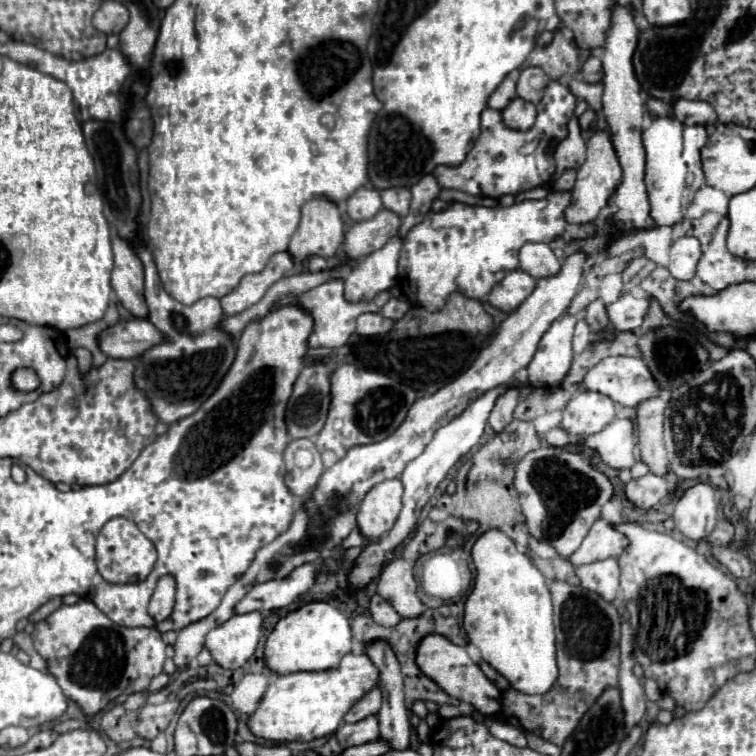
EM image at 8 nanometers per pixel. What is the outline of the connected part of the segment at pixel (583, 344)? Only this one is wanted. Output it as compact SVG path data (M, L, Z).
M584 321L576 323L576 331L574 331L574 353L584 351L590 345L590 327Z

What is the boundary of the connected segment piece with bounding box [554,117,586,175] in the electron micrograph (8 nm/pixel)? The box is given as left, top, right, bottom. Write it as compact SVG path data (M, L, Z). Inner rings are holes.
M574 117L568 123L568 135L564 141L556 145L554 161L556 161L556 175L560 175L564 169L578 169L586 159L586 143L580 135L580 127L576 125L578 119Z

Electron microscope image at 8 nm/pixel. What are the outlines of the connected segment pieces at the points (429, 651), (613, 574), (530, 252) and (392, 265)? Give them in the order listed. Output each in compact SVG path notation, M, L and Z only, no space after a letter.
M426 635L418 647L416 647L416 665L420 667L420 671L424 671L424 675L428 675L442 691L446 691L448 695L470 703L472 707L476 707L482 715L486 715L488 719L494 719L496 711L500 711L500 691L498 687L480 671L480 667L468 657L468 653L464 651L464 647L454 645L452 641L448 641L442 635Z
M604 559L590 565L582 565L576 569L576 575L580 577L580 583L588 587L590 591L596 591L602 599L612 601L618 593L620 585L620 569L618 559Z
M526 243L520 249L520 269L536 279L556 275L560 267L560 259L546 243Z
M392 237L382 249L360 259L344 279L344 299L352 303L372 301L380 291L390 289L396 281L400 249L402 241Z

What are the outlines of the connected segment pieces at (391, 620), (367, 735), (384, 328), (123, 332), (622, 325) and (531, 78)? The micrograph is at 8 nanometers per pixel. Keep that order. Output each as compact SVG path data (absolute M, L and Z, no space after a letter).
M374 595L370 599L370 615L378 625L384 627L394 627L400 621L400 615L394 611L394 607L380 595Z
M370 715L368 719L362 719L354 725L340 725L336 729L336 739L338 743L346 749L352 745L362 745L378 739L378 719L376 715Z
M364 313L358 319L356 333L362 337L374 337L374 335L384 335L392 327L392 321L384 319L380 313Z
M142 319L120 321L108 327L98 337L100 349L114 359L134 359L140 357L150 347L164 341L164 335L150 323Z
M624 293L616 303L606 307L614 331L632 331L640 327L646 311L648 311L648 297L638 299L630 293Z
M526 67L520 71L518 97L526 99L530 103L538 103L544 95L544 89L548 83L550 83L550 77L540 67Z

